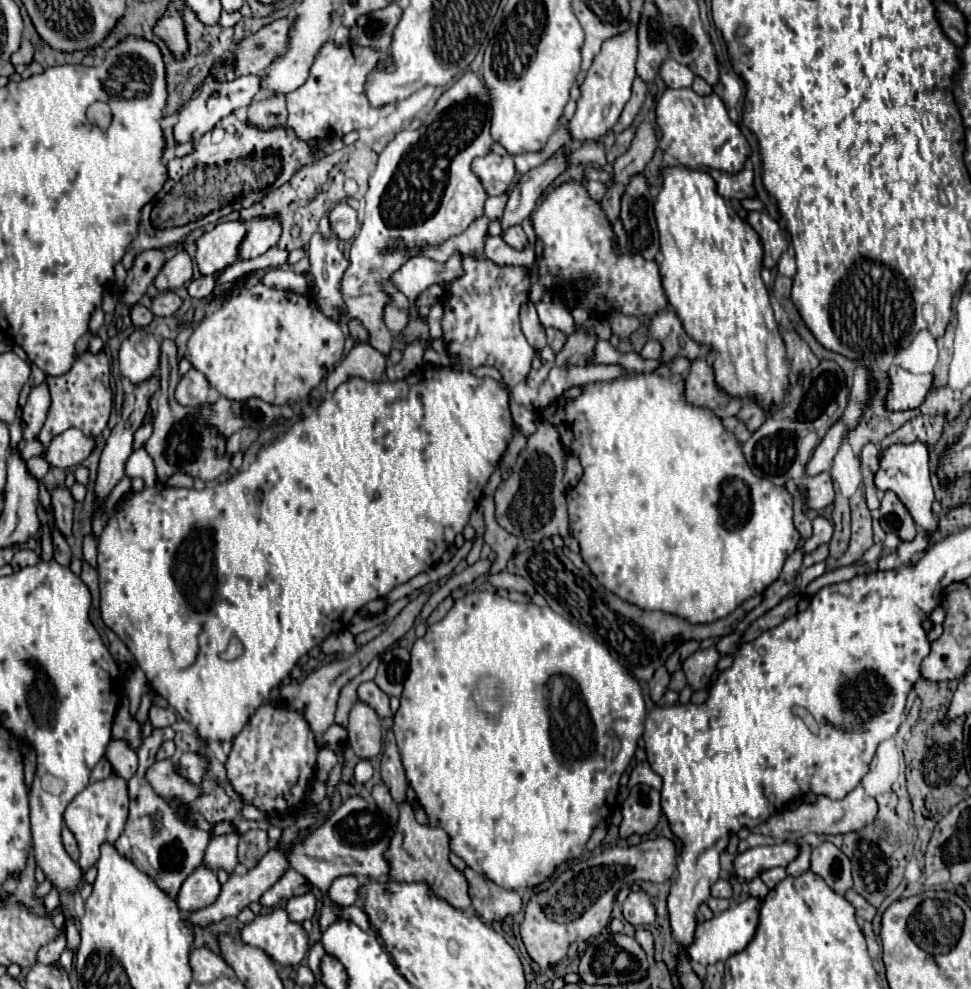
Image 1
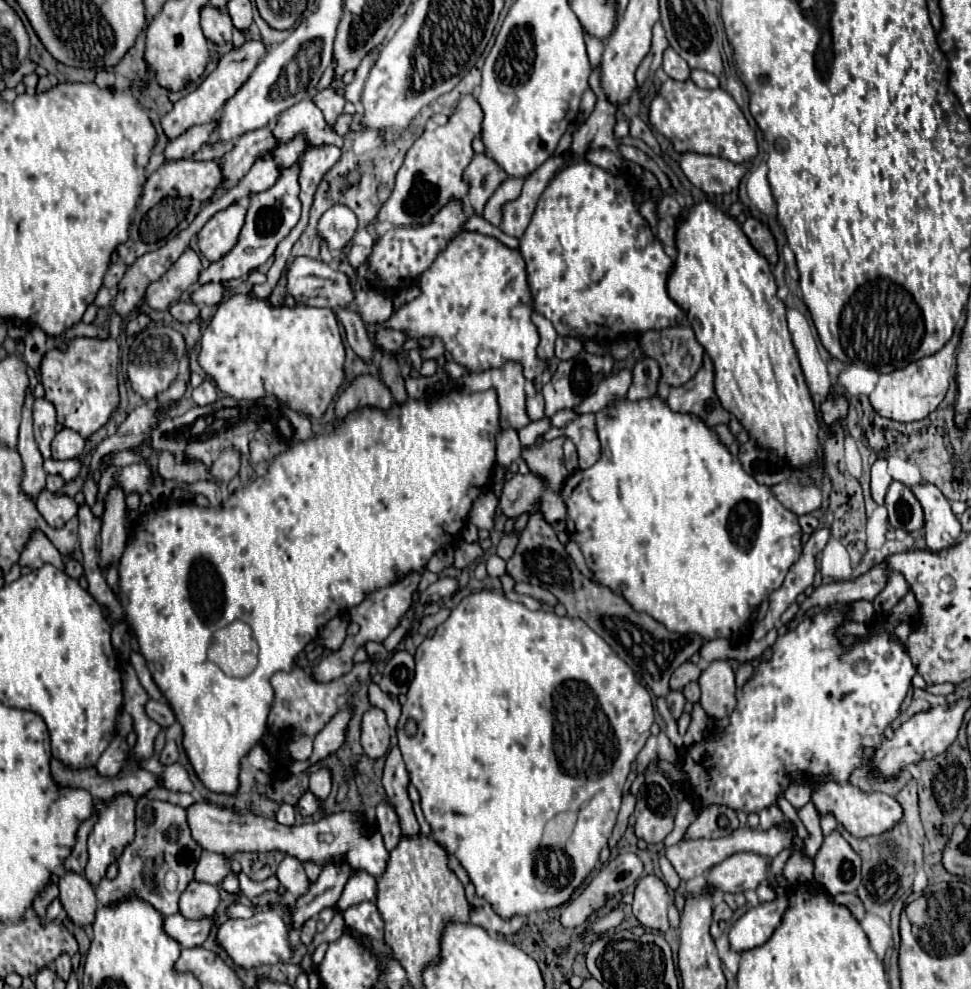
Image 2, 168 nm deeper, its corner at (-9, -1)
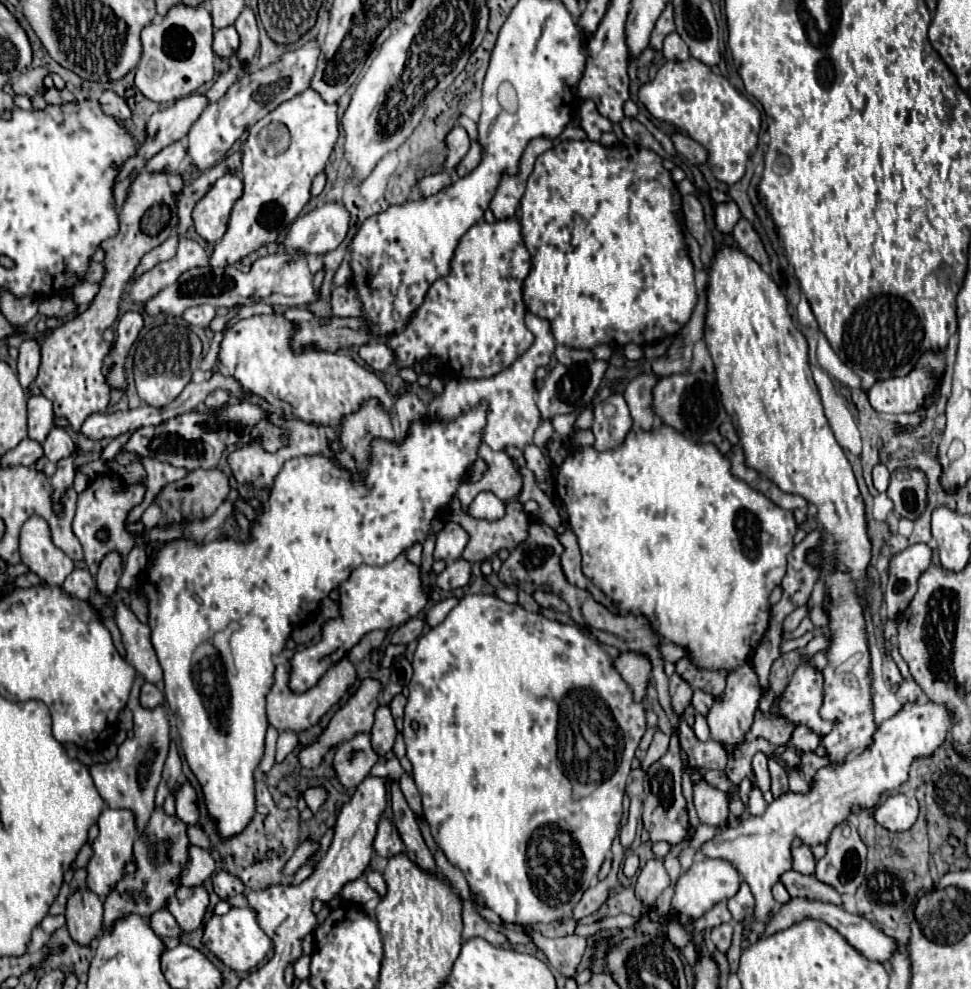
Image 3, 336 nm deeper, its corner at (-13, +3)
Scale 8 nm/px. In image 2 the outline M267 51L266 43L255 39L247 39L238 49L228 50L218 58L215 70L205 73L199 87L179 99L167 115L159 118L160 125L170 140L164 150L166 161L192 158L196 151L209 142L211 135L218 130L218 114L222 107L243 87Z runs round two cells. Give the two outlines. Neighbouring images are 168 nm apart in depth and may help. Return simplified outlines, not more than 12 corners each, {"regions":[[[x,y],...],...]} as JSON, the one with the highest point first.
{"regions":[[[247,39],[159,118],[169,140],[218,118],[268,48]],[[218,118],[171,139],[166,161],[189,159],[218,130]]]}

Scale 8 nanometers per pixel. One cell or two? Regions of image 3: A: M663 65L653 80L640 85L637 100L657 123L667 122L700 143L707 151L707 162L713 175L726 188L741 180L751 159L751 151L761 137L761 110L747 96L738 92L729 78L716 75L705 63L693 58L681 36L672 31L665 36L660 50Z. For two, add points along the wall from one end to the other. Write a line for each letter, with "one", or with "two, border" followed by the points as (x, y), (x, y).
A: two, border (690, 56), (683, 61), (663, 60)

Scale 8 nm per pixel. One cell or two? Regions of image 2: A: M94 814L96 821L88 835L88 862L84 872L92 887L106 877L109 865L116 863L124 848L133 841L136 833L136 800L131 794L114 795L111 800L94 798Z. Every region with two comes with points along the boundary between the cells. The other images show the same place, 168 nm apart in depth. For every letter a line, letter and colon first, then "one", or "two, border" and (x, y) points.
A: one

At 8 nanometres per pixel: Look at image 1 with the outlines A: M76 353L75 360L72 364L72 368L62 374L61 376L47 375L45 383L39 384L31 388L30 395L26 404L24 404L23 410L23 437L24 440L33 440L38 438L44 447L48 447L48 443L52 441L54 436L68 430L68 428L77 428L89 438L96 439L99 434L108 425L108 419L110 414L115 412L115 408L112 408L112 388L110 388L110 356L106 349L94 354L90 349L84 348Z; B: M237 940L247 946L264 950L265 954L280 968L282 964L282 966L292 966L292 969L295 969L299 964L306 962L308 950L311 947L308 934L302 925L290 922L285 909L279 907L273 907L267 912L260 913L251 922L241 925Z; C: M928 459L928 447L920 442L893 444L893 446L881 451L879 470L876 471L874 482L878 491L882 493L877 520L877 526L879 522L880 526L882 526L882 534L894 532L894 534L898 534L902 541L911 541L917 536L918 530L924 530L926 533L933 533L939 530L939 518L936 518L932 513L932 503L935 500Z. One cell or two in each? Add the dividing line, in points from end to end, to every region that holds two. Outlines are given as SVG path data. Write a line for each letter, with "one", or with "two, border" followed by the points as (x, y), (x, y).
A: two, border (46, 383), (50, 396), (50, 405), (41, 430), (37, 435), (38, 437)
B: one
C: two, border (882, 494), (889, 489), (907, 508), (918, 529)

